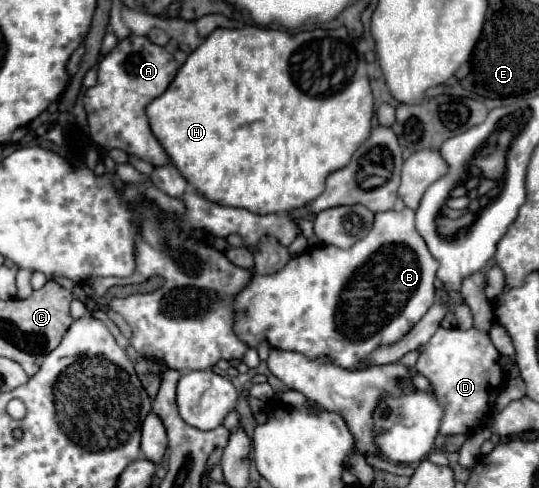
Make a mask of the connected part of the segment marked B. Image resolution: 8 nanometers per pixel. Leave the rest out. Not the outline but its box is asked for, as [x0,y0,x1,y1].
[234,208,438,370]

